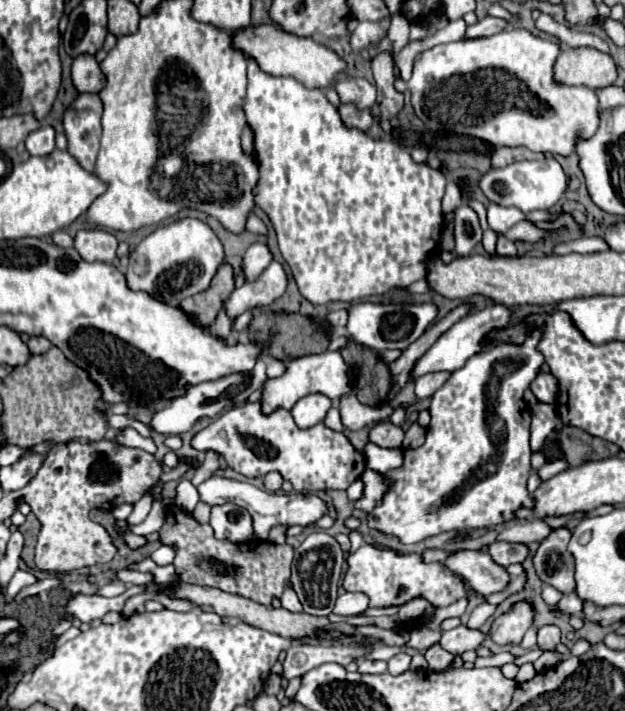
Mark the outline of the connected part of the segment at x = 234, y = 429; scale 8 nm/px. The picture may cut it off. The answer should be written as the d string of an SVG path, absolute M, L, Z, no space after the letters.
M246 402L244 406L230 408L200 430L190 444L200 452L216 452L234 472L246 478L264 478L268 472L280 472L284 480L292 482L296 492L346 490L366 468L364 456L352 448L342 432L334 432L324 424L300 430L288 410L280 408L262 414L260 402Z

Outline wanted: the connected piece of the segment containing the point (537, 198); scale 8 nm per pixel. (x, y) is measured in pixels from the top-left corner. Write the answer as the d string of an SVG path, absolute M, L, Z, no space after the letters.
M542 158L532 162L524 160L514 162L506 168L490 168L480 178L480 190L490 202L496 202L500 206L516 206L526 214L532 210L550 210L554 204L560 202L566 192L566 174L554 158Z

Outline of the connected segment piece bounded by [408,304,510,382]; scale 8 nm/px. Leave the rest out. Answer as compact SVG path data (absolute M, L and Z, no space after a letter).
M496 304L496 306L488 306L476 314L468 314L464 316L460 322L456 322L448 332L444 332L434 344L432 348L428 348L428 352L416 362L416 366L412 368L410 372L410 378L408 382L424 376L424 374L430 374L430 372L440 372L440 370L446 370L446 372L454 372L458 368L462 368L466 364L466 360L474 354L478 354L484 346L484 336L492 330L492 328L504 328L508 326L510 322L510 310L502 304Z

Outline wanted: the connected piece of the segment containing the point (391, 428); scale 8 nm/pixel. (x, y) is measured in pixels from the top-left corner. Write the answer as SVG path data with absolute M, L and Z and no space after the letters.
M390 420L378 422L370 428L368 434L370 442L382 446L382 448L402 448L402 440L404 440L404 430L402 426L394 426Z

